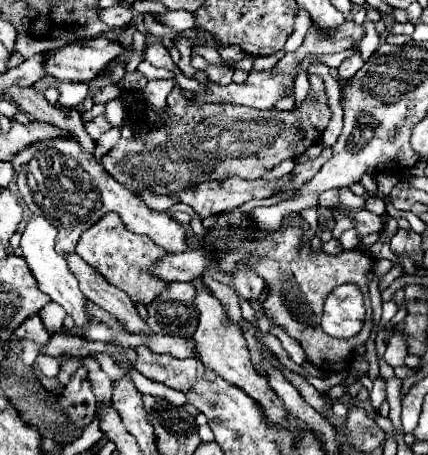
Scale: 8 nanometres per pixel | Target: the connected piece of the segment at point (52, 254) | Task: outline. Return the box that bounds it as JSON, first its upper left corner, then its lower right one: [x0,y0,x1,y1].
[20,215,86,329]

